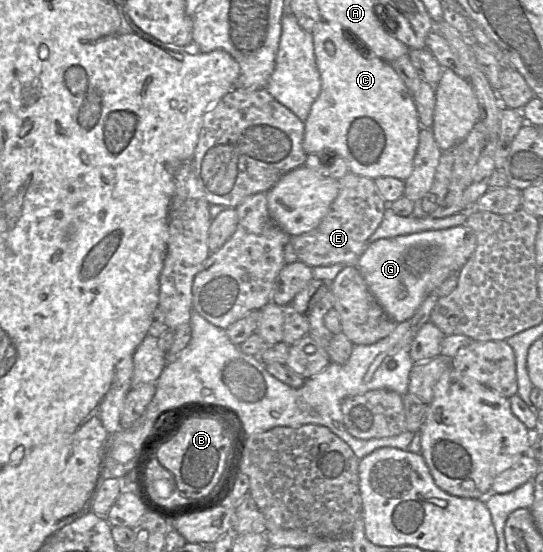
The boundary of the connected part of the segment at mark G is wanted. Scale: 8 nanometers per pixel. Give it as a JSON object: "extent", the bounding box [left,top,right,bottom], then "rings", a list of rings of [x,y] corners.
{"extent":[357,225,477,323],"rings":[[[460,225],[442,230],[382,238],[369,244],[360,256],[357,268],[380,306],[397,323],[410,319],[425,298],[436,291],[453,273],[459,273],[477,247],[477,237],[472,228]]]}

